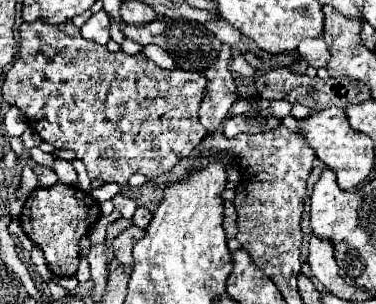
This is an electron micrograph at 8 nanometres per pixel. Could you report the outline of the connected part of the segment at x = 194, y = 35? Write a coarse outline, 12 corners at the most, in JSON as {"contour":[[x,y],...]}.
{"contour":[[185,18],[125,26],[141,46],[161,46],[179,68],[203,72],[221,42]]}

